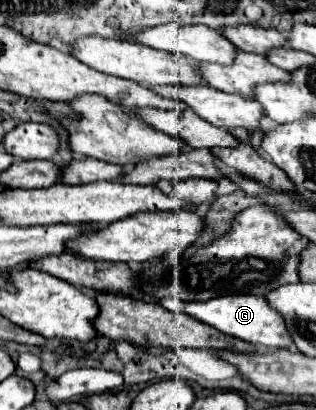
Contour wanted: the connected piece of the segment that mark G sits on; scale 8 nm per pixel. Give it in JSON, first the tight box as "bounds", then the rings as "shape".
{"bounds":[186,294,294,348],"shape":[[[226,294],[218,298],[210,298],[206,302],[188,302],[186,304],[186,314],[214,326],[216,330],[240,338],[244,342],[250,342],[254,346],[266,346],[266,348],[290,348],[294,342],[288,334],[288,328],[284,326],[284,318],[268,306],[268,300],[264,296],[252,294]]]}

